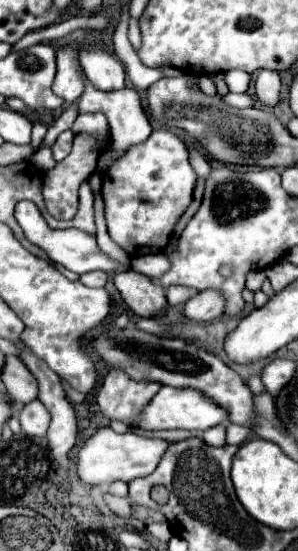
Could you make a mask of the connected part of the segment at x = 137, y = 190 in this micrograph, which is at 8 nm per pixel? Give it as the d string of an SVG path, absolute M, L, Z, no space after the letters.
M166 129L152 131L148 141L134 145L114 161L108 169L108 179L102 179L110 237L130 257L160 253L160 249L166 249L174 225L192 201L196 179L198 175L190 165L184 141Z

